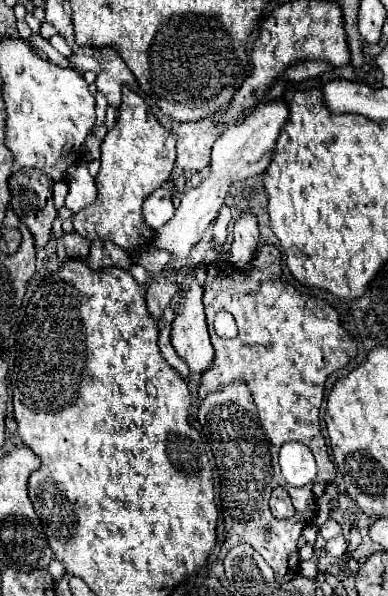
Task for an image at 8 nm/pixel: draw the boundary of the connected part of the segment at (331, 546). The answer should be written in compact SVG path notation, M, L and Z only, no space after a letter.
M338 535L338 537L334 537L334 539L330 539L328 543L326 543L326 553L330 555L330 557L342 557L344 553L346 553L346 541L344 541L344 535Z

